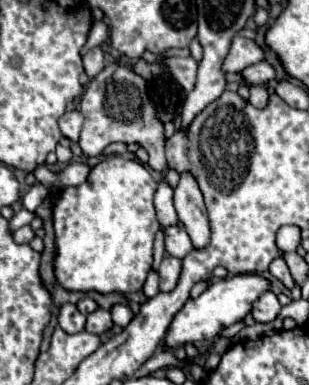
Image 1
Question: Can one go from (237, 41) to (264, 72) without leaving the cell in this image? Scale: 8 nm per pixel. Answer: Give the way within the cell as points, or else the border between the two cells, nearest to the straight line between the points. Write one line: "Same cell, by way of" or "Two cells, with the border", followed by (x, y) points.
Two cells, with the border (240, 73), (242, 72), (242, 70), (244, 70), (244, 68), (248, 68), (248, 66), (252, 66), (252, 64), (257, 64), (258, 62), (264, 60)

